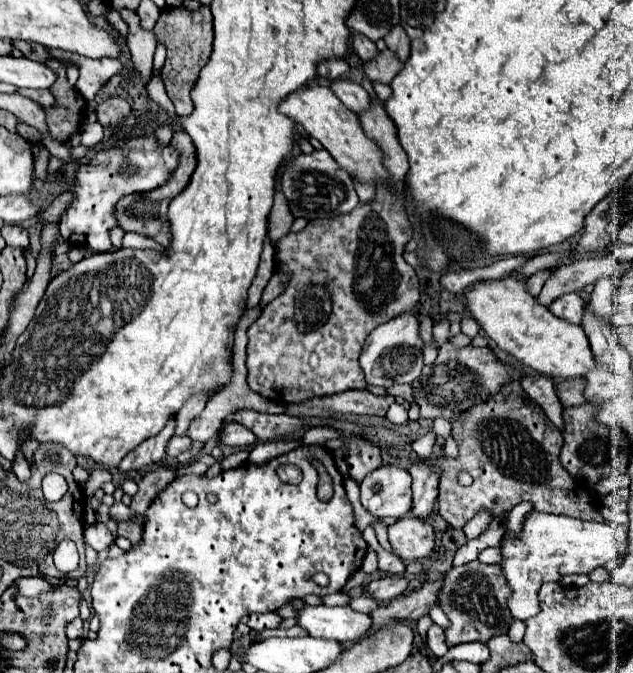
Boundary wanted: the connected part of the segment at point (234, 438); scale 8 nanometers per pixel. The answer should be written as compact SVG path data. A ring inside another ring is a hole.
M231 423L231 425L227 425L223 429L221 441L225 445L231 445L231 447L249 447L249 445L253 445L257 441L257 437L247 427L243 427L239 423Z

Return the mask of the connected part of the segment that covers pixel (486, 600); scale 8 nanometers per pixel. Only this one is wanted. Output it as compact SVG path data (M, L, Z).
M471 561L451 567L437 593L437 605L451 621L445 629L445 643L453 647L467 641L487 641L497 633L507 633L513 617L509 609L505 609L505 597L509 597L509 587L505 585L505 577L501 577L501 569L497 569L497 565Z

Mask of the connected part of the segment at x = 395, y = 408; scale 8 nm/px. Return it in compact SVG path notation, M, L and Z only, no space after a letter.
M393 403L389 407L389 411L387 411L387 417L393 423L407 423L407 409L403 405L399 405L399 403Z

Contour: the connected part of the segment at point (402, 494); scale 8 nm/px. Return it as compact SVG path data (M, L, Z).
M395 465L375 469L361 483L361 503L375 517L405 517L411 511L411 475Z

